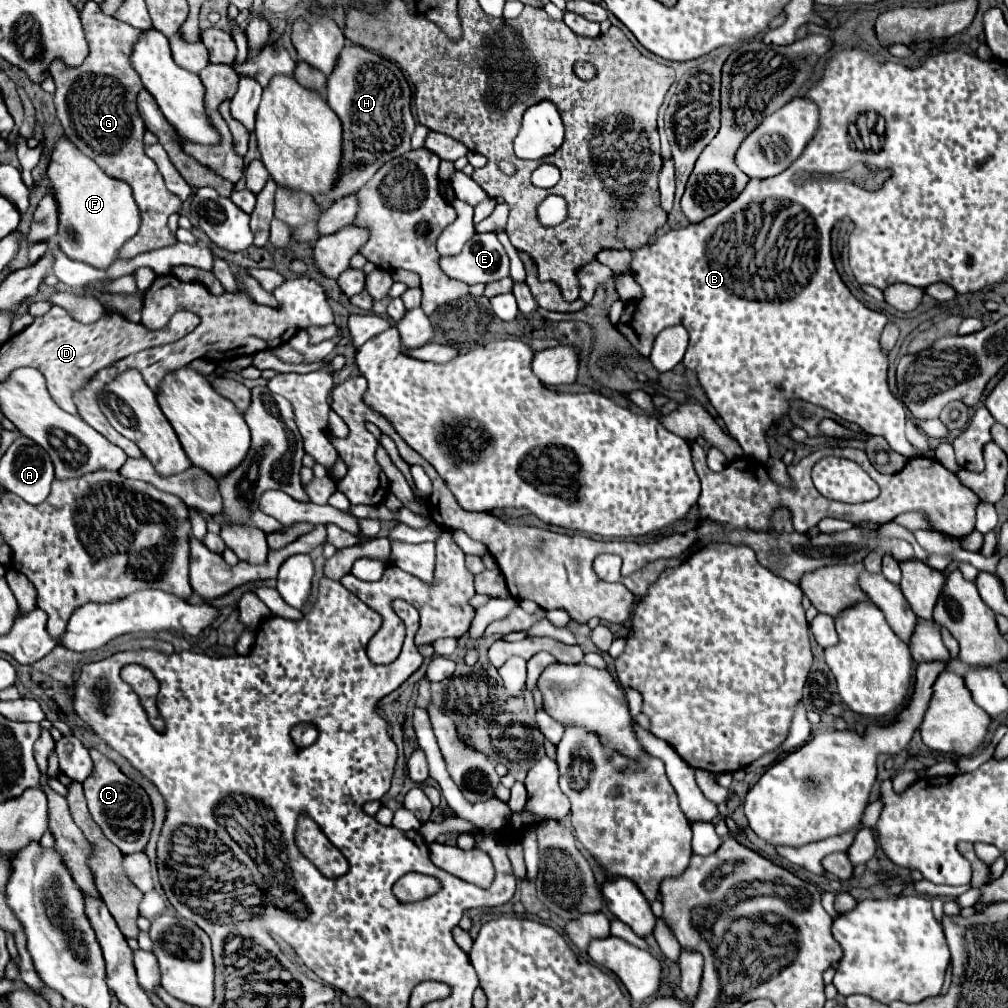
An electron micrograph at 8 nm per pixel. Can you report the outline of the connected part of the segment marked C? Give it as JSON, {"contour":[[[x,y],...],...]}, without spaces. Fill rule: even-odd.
{"contour":[[[90,749],[90,757],[94,761],[94,773],[82,783],[84,795],[88,801],[88,809],[94,817],[94,821],[102,827],[104,835],[124,853],[138,853],[146,849],[146,843],[152,833],[154,817],[152,817],[152,805],[148,793],[134,783],[130,777],[126,777],[114,761],[104,757],[98,749]]]}

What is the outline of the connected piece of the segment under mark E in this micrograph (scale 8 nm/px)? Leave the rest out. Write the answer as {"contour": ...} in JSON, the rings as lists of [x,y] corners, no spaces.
{"contour":[[[476,233],[462,253],[440,257],[440,267],[448,277],[468,285],[490,283],[510,275],[508,253],[494,233]]]}

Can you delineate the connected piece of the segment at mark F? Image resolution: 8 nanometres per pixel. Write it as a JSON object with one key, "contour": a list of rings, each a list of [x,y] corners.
{"contour":[[[66,137],[52,151],[48,165],[50,191],[60,207],[60,249],[74,261],[88,263],[96,269],[108,269],[122,249],[140,229],[140,209],[126,181],[108,177],[90,157],[76,149]]]}

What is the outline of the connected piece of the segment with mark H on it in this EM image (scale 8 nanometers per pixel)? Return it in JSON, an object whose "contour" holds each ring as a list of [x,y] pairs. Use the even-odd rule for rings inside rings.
{"contour":[[[348,45],[342,51],[338,67],[328,77],[326,101],[344,125],[344,161],[336,189],[328,197],[314,197],[318,205],[324,205],[326,199],[332,203],[362,189],[386,161],[410,151],[410,137],[416,127],[410,111],[412,91],[404,73],[386,57],[360,45]]]}

